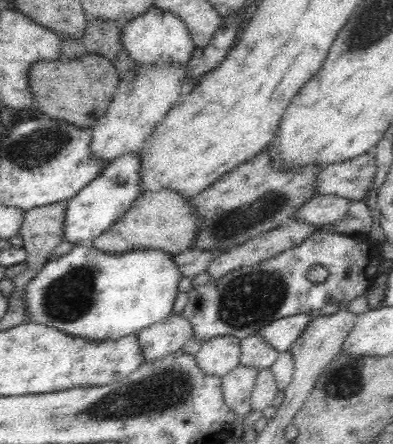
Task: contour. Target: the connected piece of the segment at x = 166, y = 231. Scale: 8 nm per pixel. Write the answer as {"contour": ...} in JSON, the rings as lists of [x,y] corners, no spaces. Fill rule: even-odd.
{"contour":[[[160,189],[142,193],[108,230],[102,232],[96,239],[92,239],[89,245],[108,254],[156,249],[175,255],[184,252],[194,243],[198,228],[198,217],[192,213],[190,201],[180,197],[176,191]]]}

